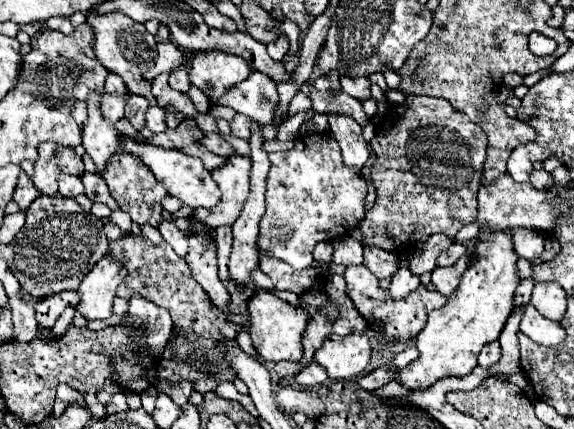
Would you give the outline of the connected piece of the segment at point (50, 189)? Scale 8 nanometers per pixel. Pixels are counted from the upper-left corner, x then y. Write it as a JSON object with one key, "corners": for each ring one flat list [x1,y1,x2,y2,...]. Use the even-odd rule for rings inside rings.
{"corners":[[41,142,39,160,35,162,33,184,41,194,55,196,57,194,57,176,59,174,83,174,83,160,75,154,73,148,61,146,57,142]]}

